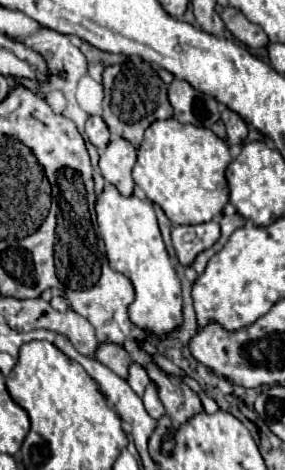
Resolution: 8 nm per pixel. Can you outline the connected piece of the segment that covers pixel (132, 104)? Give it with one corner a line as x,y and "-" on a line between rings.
129,57
121,65
111,65
103,71
103,119
115,137
129,139
135,147
141,145
145,129
157,119
169,119
173,107
167,99
167,85
161,81
153,65
141,61
139,57

